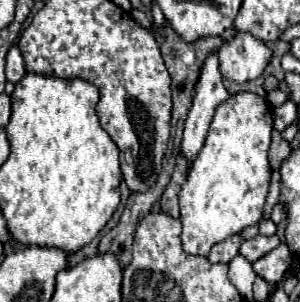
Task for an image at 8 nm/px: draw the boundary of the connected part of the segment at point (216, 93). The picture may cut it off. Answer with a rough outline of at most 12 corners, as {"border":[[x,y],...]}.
{"border":[[218,55],[202,65],[180,153],[188,165],[204,145],[216,107],[230,93]]}

